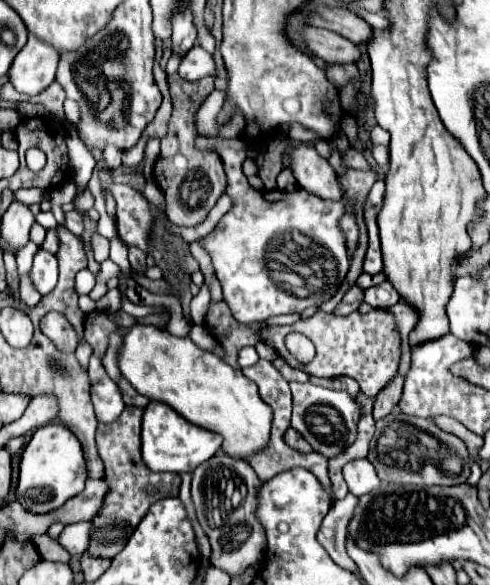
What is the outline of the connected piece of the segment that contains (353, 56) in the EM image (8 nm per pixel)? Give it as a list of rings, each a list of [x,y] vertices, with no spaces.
[[[305,26],[303,38],[309,50],[329,64],[357,64],[361,60],[359,46],[335,32],[315,26]]]

